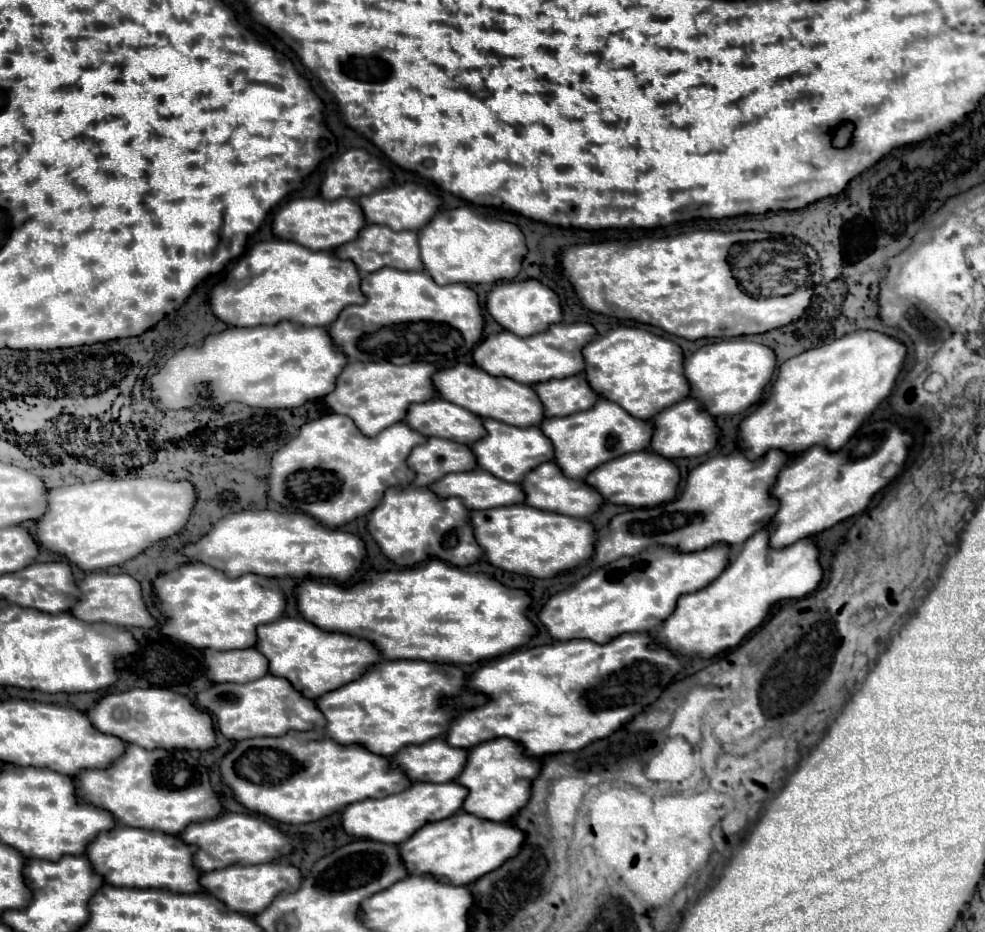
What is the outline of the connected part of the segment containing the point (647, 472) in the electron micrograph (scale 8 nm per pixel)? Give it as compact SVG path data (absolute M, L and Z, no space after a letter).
M638 451L638 453L628 453L600 465L592 473L588 473L584 481L588 481L588 485L596 485L596 489L604 493L604 501L610 501L614 505L656 507L676 497L680 473L672 461L650 451Z

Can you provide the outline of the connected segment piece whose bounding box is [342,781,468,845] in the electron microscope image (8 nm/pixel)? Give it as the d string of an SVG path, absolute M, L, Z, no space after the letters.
M456 781L450 783L412 783L408 789L388 795L384 799L366 799L348 805L342 811L342 829L358 839L372 839L372 841L384 841L392 845L404 843L408 837L420 829L420 825L426 825L428 821L442 821L444 817L450 817L456 813L464 799L468 795L468 789L458 785Z

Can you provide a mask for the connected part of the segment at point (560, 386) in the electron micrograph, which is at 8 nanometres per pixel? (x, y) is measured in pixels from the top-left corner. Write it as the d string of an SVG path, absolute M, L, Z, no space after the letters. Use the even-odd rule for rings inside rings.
M584 375L536 383L534 391L544 405L544 417L566 417L586 411L598 401L598 395L590 389Z

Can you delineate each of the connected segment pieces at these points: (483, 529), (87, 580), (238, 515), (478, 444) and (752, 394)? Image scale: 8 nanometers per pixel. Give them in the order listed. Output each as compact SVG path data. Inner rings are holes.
M526 503L486 509L486 511L474 511L472 529L476 529L476 541L480 541L480 547L484 549L484 555L490 565L504 569L504 571L518 573L518 575L530 575L530 577L554 577L556 573L572 569L578 563L590 559L592 549L594 549L594 527L588 521L540 511Z
M90 573L82 581L78 581L78 589L82 597L70 609L70 613L76 613L80 621L88 621L88 623L104 621L108 625L120 625L120 627L152 627L154 625L154 619L146 611L146 605L140 595L140 583L134 581L130 575Z
M236 511L218 519L206 535L196 543L186 543L178 553L190 563L224 569L228 577L256 573L264 577L332 577L336 581L346 581L360 567L366 549L356 535L324 527L304 513Z
M484 419L484 429L488 431L486 437L470 443L470 449L476 455L478 467L502 481L520 483L528 471L554 457L552 443L548 437L544 437L540 427L512 427L496 419Z
M720 341L692 353L684 361L684 375L692 385L692 397L704 405L704 411L708 411L712 417L718 417L744 413L750 405L754 405L772 379L774 367L776 357L772 349L764 345L750 341Z

